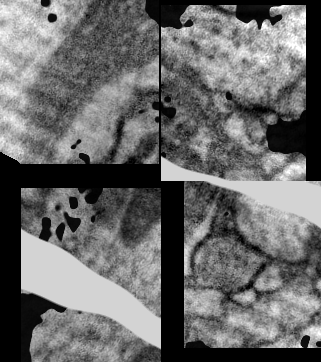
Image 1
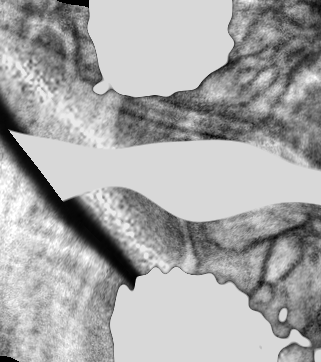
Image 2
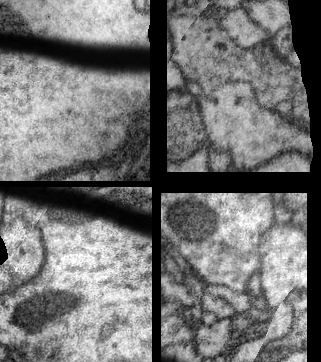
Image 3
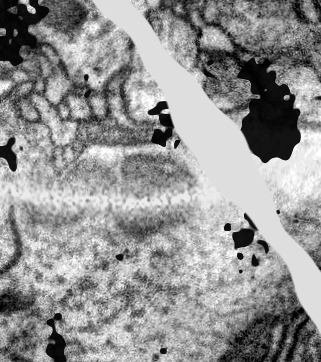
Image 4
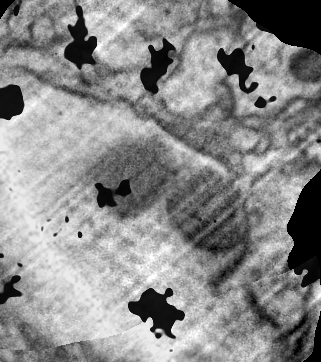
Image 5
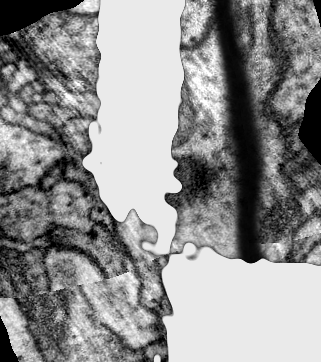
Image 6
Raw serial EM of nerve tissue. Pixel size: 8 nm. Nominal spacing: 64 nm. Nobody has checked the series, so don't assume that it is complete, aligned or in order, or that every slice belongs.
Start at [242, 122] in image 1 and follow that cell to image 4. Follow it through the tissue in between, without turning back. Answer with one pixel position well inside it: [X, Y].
[63, 133]

